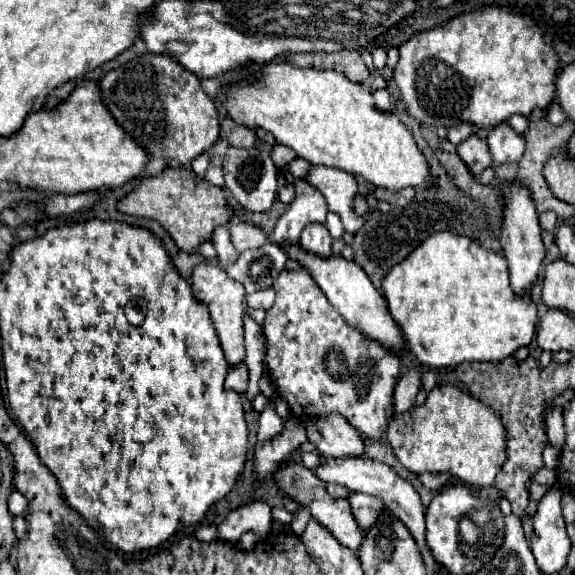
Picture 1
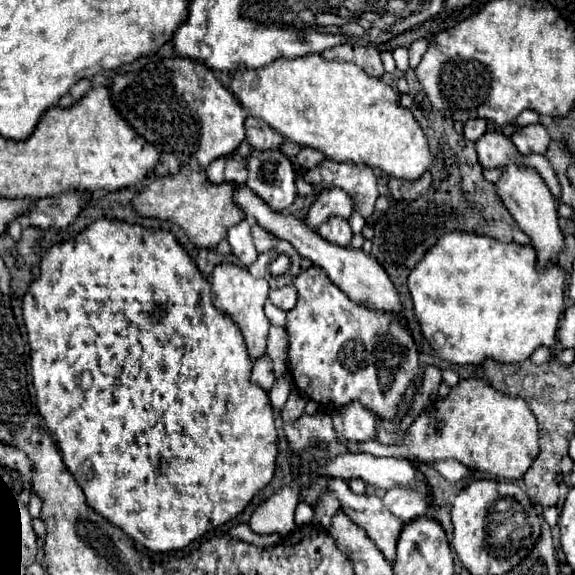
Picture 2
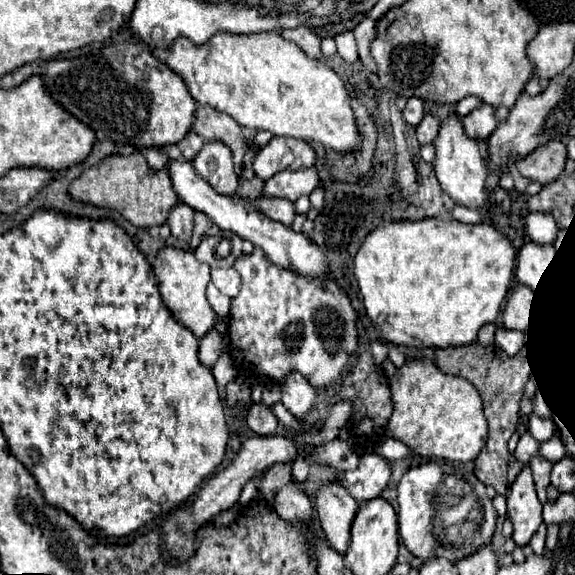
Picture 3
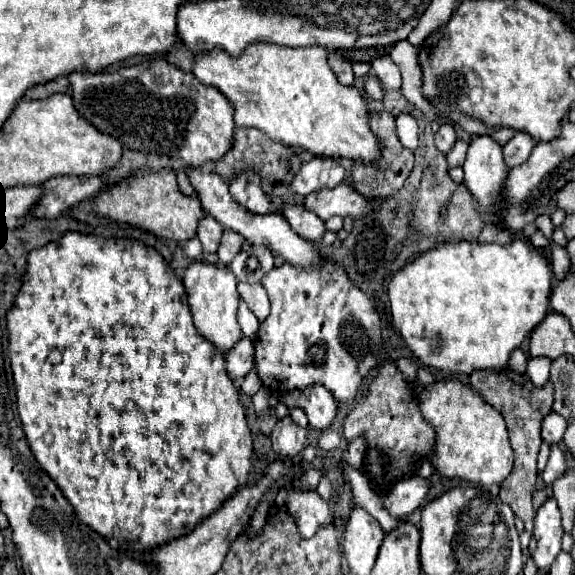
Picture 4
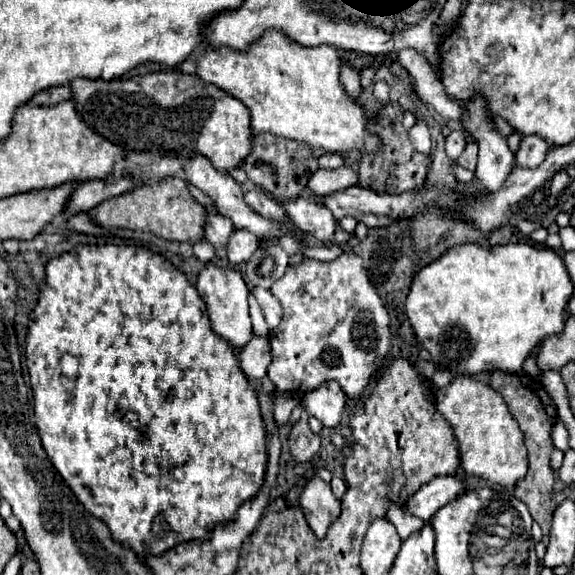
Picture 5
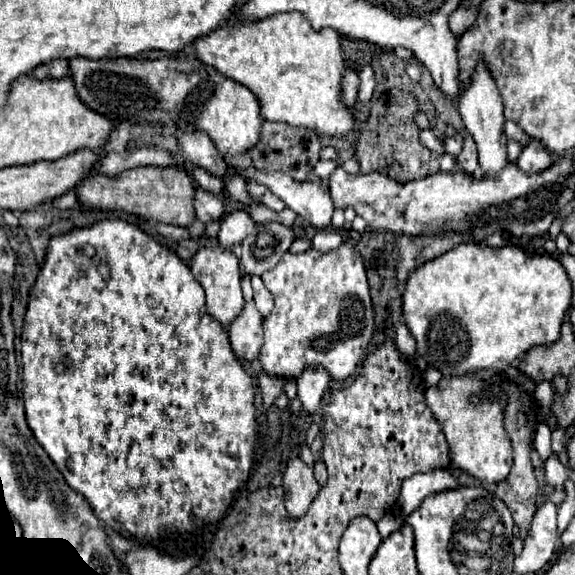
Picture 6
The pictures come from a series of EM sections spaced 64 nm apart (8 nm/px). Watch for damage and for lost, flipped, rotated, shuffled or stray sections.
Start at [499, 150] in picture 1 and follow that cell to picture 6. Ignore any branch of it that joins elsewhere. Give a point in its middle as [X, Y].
[534, 159]

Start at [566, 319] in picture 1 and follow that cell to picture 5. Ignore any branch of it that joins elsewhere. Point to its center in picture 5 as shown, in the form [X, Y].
[559, 350]

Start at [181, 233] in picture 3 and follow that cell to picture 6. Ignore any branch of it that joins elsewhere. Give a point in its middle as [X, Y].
[209, 207]

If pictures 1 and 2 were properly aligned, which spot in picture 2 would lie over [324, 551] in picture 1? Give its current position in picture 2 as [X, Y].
[353, 548]

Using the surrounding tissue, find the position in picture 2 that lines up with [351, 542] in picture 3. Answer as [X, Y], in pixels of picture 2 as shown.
[403, 560]

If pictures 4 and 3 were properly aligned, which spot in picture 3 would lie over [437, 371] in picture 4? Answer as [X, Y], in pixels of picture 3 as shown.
[408, 347]

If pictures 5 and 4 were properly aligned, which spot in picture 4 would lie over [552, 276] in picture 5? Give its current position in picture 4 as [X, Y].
[538, 275]

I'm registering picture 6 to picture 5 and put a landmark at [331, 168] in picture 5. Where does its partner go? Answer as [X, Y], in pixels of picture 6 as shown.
[333, 159]

